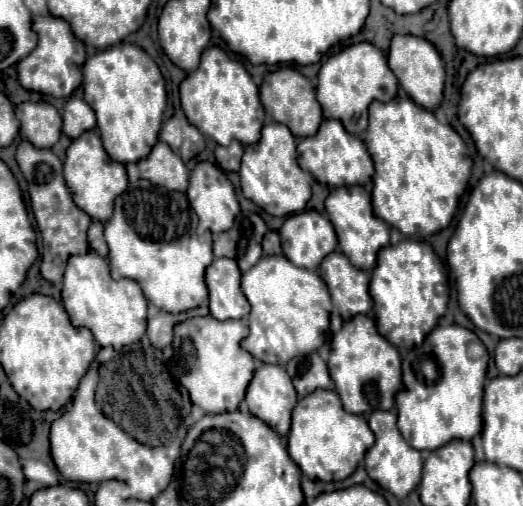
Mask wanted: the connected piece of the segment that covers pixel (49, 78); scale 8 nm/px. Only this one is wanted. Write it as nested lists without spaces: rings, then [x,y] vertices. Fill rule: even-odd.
[[[34,16],[32,18],[32,30],[38,34],[38,44],[32,50],[32,54],[24,56],[16,64],[18,82],[26,90],[40,92],[40,94],[46,94],[46,96],[54,96],[54,98],[70,96],[82,82],[80,66],[86,60],[84,44],[80,42],[80,38],[76,38],[72,34],[70,26],[64,20],[56,20],[56,18],[50,18],[50,16]],[[68,36],[70,36],[70,44],[68,44]]]

